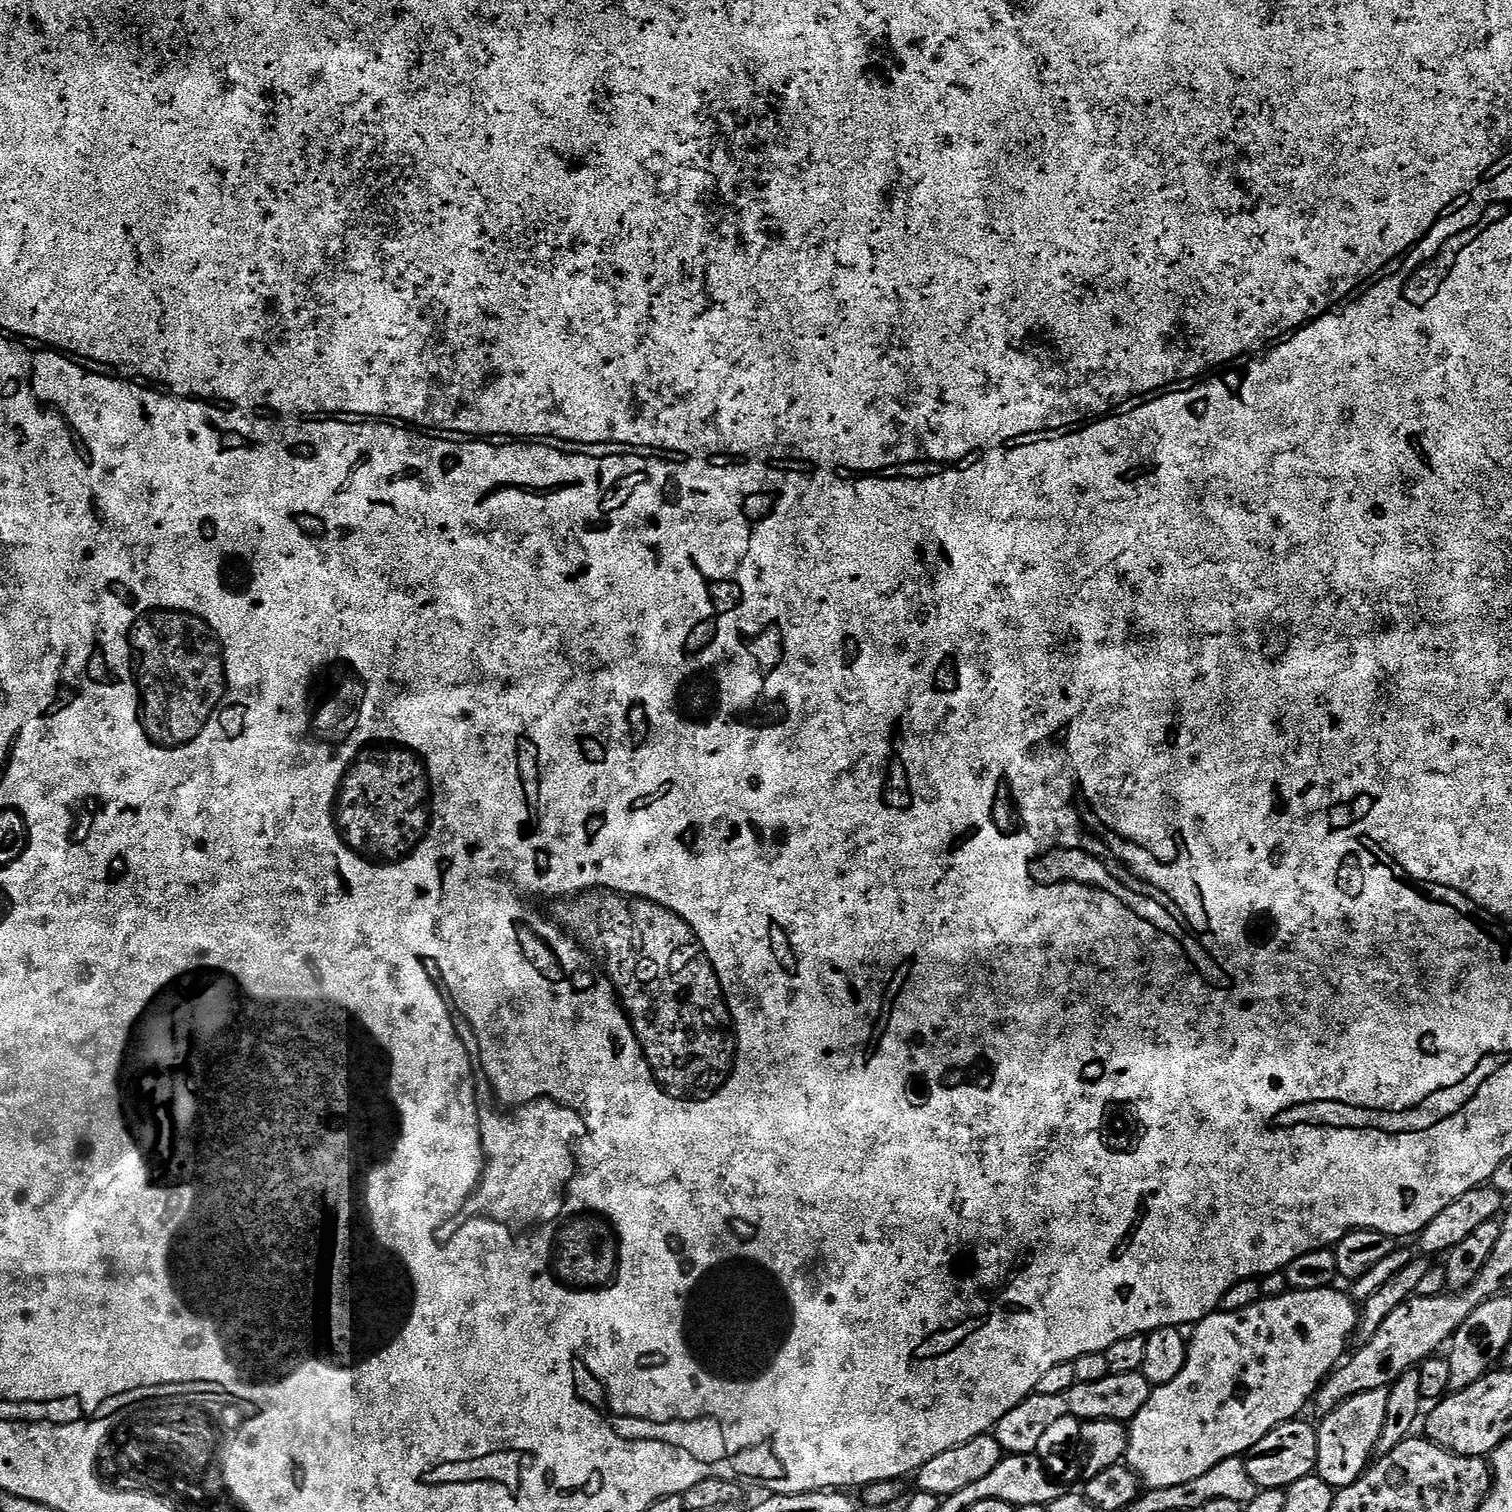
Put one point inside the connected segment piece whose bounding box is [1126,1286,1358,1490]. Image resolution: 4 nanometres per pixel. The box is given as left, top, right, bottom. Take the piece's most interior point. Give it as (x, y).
(1248, 1371)

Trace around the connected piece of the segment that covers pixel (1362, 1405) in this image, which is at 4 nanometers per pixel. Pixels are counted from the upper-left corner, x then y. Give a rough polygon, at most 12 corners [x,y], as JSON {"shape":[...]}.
{"shape":[[1388,1388],[1319,1421],[1316,1472],[1332,1489],[1368,1471]]}

